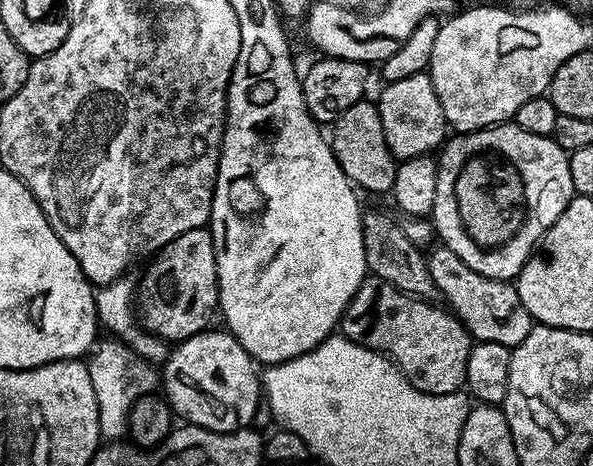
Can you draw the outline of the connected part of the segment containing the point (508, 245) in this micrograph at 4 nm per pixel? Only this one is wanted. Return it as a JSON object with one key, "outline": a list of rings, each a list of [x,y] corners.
{"outline":[[[515,122],[496,124],[493,128],[480,128],[476,132],[453,135],[443,145],[438,156],[438,186],[434,194],[434,206],[430,213],[430,219],[436,225],[436,234],[442,241],[443,247],[454,250],[454,254],[458,258],[462,258],[462,262],[466,262],[466,266],[470,266],[470,270],[474,270],[486,278],[512,282],[520,275],[522,266],[526,266],[526,262],[537,251],[540,241],[548,232],[548,228],[554,226],[554,222],[558,222],[558,214],[562,214],[562,210],[566,210],[573,195],[568,153],[562,150],[562,146],[558,146],[556,140],[553,140],[551,136],[530,134],[530,130],[522,130]]]}

